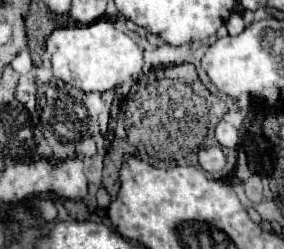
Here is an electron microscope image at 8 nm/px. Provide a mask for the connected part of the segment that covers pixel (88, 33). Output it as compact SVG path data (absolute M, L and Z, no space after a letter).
M99 19L89 25L59 27L47 39L55 77L85 93L109 91L127 81L129 77L139 75L144 55L152 53L156 48L150 43L147 43L146 47L138 45L129 35L119 31L109 19Z

